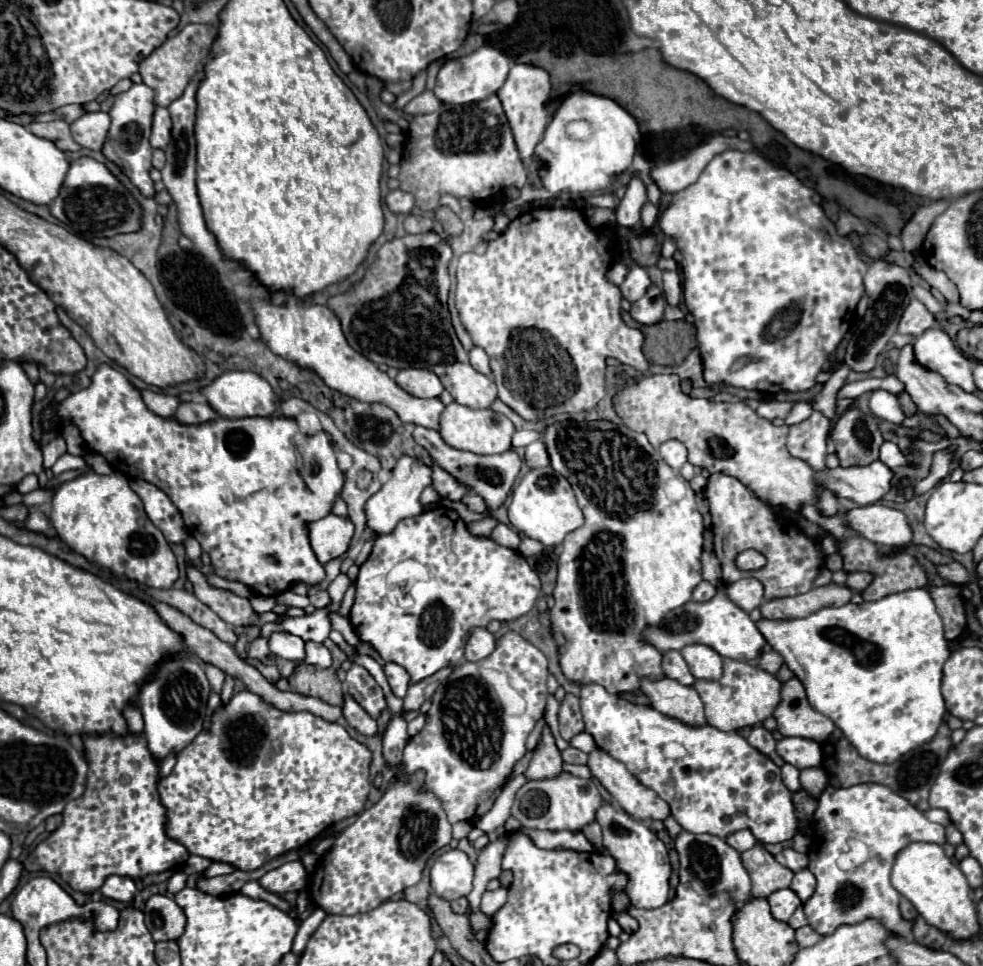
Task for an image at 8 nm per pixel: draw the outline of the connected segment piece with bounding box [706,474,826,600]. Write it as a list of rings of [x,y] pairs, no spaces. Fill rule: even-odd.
[[[712,474],[708,478],[706,498],[710,502],[710,514],[712,514],[714,552],[722,562],[724,584],[732,584],[740,578],[756,578],[764,586],[764,600],[796,596],[812,588],[812,582],[826,560],[824,550],[818,544],[814,544],[814,540],[804,536],[794,526],[788,526],[786,522],[778,520],[776,514],[770,510],[770,506],[766,506],[750,488],[746,488],[736,478],[724,474]],[[748,548],[760,550],[766,556],[768,564],[760,570],[750,572],[738,570],[734,560],[740,552]]]

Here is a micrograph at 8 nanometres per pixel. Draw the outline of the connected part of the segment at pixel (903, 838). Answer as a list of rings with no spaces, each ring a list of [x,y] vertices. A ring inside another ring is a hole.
[[[858,784],[850,788],[828,786],[818,800],[810,828],[814,830],[810,846],[810,870],[816,876],[816,890],[810,900],[802,904],[808,926],[824,936],[842,924],[858,924],[866,918],[876,918],[888,930],[910,936],[912,926],[906,926],[906,920],[900,914],[900,896],[890,884],[890,870],[896,852],[910,842],[944,844],[944,826],[928,822],[926,816],[908,800],[882,784]],[[850,838],[862,840],[868,846],[870,860],[866,860],[864,866],[854,872],[844,872],[838,868],[836,858],[842,854],[842,848],[846,848],[844,844]]]

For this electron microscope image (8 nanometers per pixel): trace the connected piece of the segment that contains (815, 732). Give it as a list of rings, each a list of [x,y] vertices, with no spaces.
[[[790,678],[782,684],[774,718],[782,736],[800,736],[818,744],[824,742],[834,730],[834,722],[810,706],[804,686],[798,678]]]

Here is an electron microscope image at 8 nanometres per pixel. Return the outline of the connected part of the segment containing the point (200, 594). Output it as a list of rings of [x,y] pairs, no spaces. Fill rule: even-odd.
[[[188,566],[188,580],[194,584],[194,594],[200,602],[204,602],[208,608],[212,608],[224,622],[232,624],[232,626],[244,626],[244,624],[266,624],[266,622],[274,622],[276,614],[274,612],[264,612],[264,614],[256,614],[254,608],[250,606],[248,598],[240,598],[228,590],[218,590],[212,588],[206,582],[206,576],[198,570]]]

